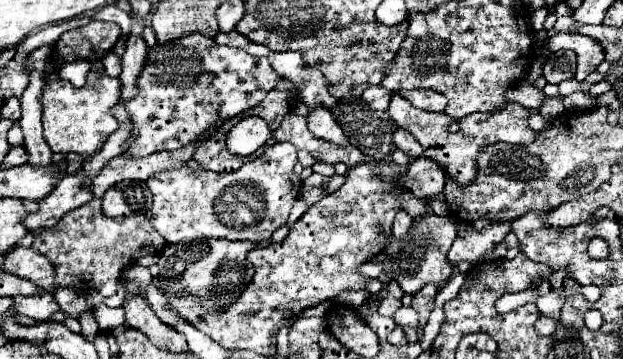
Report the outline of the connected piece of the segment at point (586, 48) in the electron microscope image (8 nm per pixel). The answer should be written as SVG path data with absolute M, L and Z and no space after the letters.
M556 33L548 45L552 51L556 49L572 49L578 55L578 71L576 81L584 81L596 67L604 61L604 47L586 35L572 33Z

